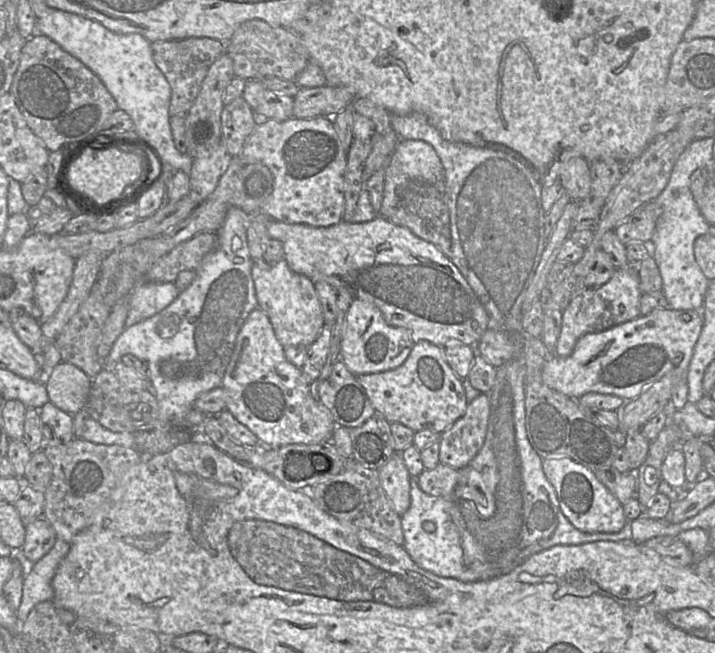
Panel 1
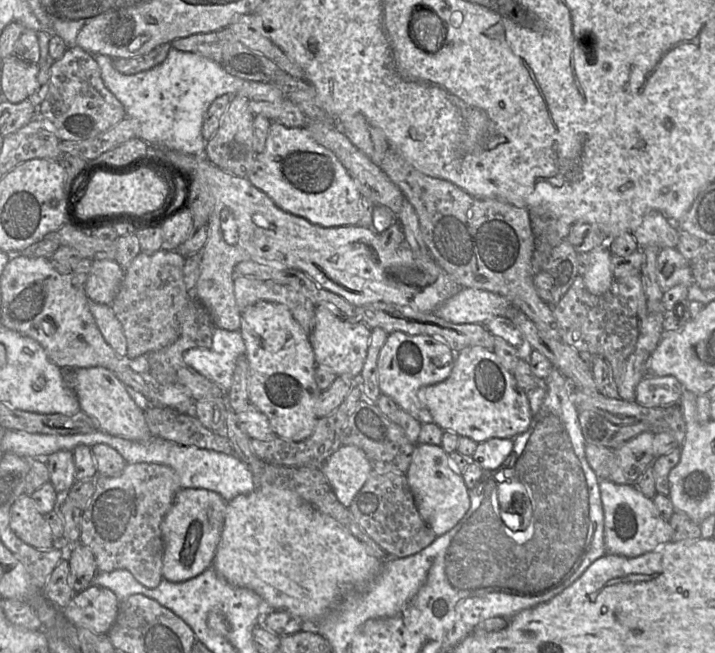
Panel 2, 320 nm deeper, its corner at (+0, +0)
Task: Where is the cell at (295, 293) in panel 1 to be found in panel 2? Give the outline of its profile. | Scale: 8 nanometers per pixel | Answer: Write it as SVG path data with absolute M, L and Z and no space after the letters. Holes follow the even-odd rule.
M316 305L315 323L309 333L317 364L329 367L337 376L360 376L370 343L371 328L364 323L349 322L330 309Z

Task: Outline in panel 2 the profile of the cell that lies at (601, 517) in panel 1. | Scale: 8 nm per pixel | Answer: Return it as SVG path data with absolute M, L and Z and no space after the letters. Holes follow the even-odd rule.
M600 479L599 488L607 553L634 558L654 551L672 540L669 522L662 519L653 500L643 495L635 486Z

